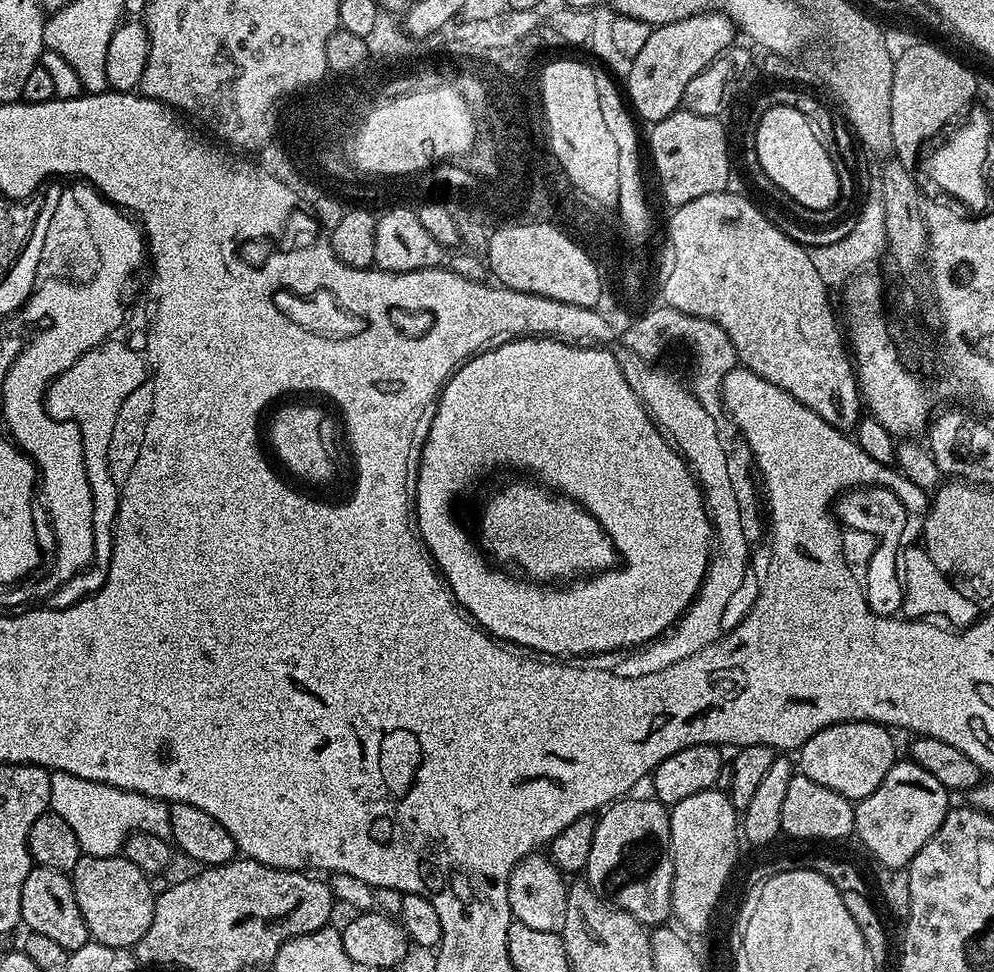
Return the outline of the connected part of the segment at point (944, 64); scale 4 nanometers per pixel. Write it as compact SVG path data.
M912 44L904 53L895 57L893 66L893 85L890 95L890 119L893 134L893 148L895 159L904 168L915 169L916 159L925 151L924 143L931 136L936 136L960 111L963 113L976 96L976 76L956 56L943 52L936 44Z

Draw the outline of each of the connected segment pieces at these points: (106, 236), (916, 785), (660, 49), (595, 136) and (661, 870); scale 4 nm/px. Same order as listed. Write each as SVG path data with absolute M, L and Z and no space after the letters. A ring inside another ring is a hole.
M91 186L80 188L80 198L83 208L86 209L92 226L92 236L95 236L96 244L100 248L104 266L98 274L98 279L90 286L75 283L67 278L46 278L40 283L44 287L44 296L52 298L52 314L54 324L52 330L44 332L32 348L20 358L22 346L12 358L18 358L18 364L8 376L6 382L6 416L8 422L18 436L18 440L38 458L44 470L44 500L52 512L56 532L58 532L58 566L56 572L64 572L66 562L62 558L62 546L64 542L80 542L84 544L84 522L80 526L80 512L58 512L56 506L56 492L66 484L66 472L62 470L62 452L52 452L52 448L58 448L60 440L70 440L74 444L74 456L80 456L84 449L84 439L73 420L55 420L44 405L44 394L49 384L58 374L70 370L82 354L86 354L92 347L97 347L101 336L108 332L109 328L116 327L120 320L120 305L126 298L129 289L128 279L133 268L138 266L140 254L146 249L146 237L141 225L135 219L129 218L111 200L105 198L97 189ZM60 456L60 458L58 458ZM60 462L60 470L58 470Z
M911 758L897 759L896 765L882 778L878 790L865 800L855 805L856 830L862 843L868 847L868 852L877 861L877 865L886 868L907 868L908 864L934 838L934 834L948 817L950 792L942 782L922 770Z
M699 12L678 22L653 27L646 46L629 63L632 65L628 68L626 100L631 111L647 122L661 120L677 111L683 105L686 86L690 86L694 74L702 74L714 58L733 47L735 36L738 29L724 12Z
M552 60L540 68L544 75L544 96L548 108L548 118L543 124L546 129L546 144L551 159L565 172L567 183L576 180L579 195L591 192L602 200L612 200L619 195L618 190L618 150L610 129L602 118L602 106L598 106L598 89L595 87L596 72L580 60Z
M621 798L599 813L594 830L594 842L590 846L590 858L588 865L584 867L583 875L586 877L586 883L595 892L616 908L626 910L626 914L630 914L638 923L645 926L660 926L667 921L664 920L667 916L673 915L674 858L670 846L669 809L655 798L632 799Z

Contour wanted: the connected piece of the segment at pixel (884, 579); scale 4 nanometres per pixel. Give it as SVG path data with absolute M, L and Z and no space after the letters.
M858 487L855 494L848 496L840 506L840 512L844 514L844 508L850 508L850 512L846 514L855 524L864 524L864 528L870 530L878 530L880 536L884 540L893 540L896 543L886 542L886 546L882 546L870 566L870 578L868 578L868 592L870 592L870 602L878 612L892 612L898 603L904 599L903 579L894 574L894 546L902 546L904 532L910 520L910 514L902 504L898 495L893 490L883 487Z

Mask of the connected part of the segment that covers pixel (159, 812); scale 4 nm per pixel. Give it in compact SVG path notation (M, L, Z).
M52 772L48 806L51 812L58 814L58 818L62 818L62 822L66 822L66 826L70 826L70 830L74 830L74 838L78 838L78 846L85 856L106 858L110 854L108 840L120 846L133 832L165 838L172 835L169 805L165 801L122 790L118 786L94 782L90 778L78 778L78 774Z

